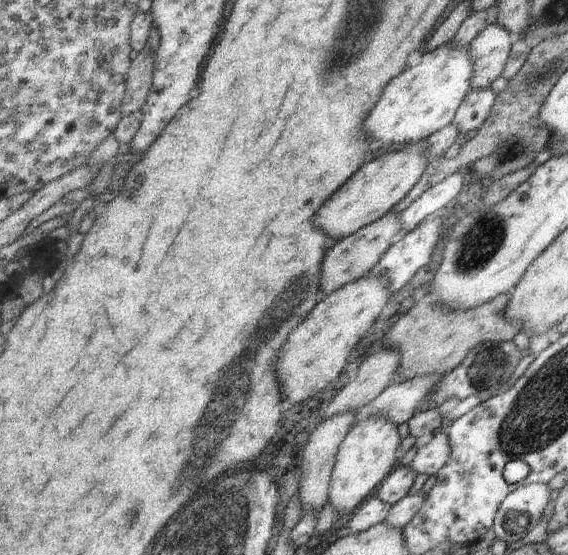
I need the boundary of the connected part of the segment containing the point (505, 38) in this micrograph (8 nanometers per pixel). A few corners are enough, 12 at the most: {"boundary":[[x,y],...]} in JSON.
{"boundary":[[495,21],[469,44],[472,89],[504,74],[513,34]]}

